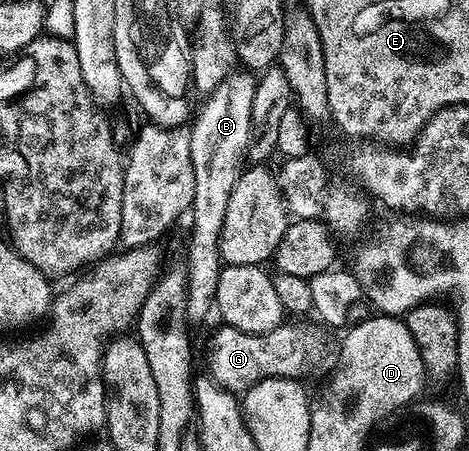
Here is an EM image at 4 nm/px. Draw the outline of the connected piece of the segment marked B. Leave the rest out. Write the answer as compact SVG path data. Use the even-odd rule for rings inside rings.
M232 71L219 84L210 89L211 97L203 104L203 109L196 111L190 125L191 157L193 158L193 202L189 209L191 216L191 241L187 244L187 318L188 321L203 320L207 311L212 311L217 294L217 278L221 267L219 255L219 239L225 222L225 210L229 206L229 198L233 194L233 186L237 186L237 178L241 178L243 169L249 160L251 147L251 111L253 110L253 94L257 83L250 71Z

